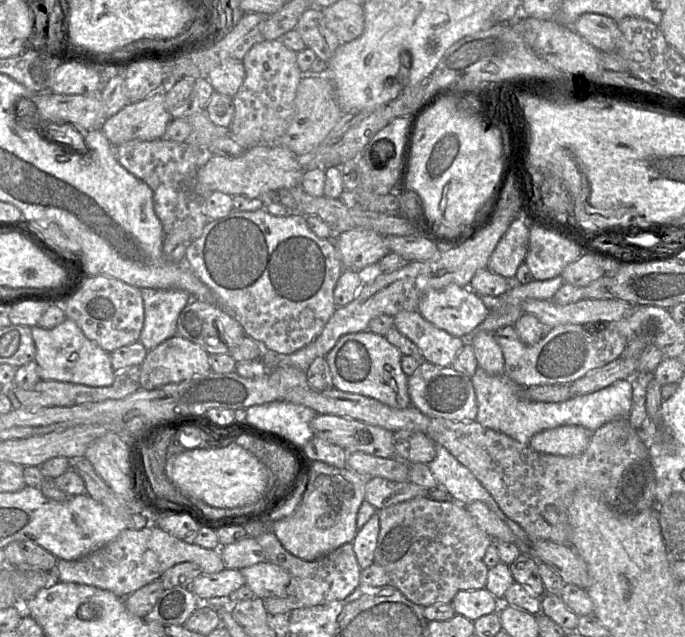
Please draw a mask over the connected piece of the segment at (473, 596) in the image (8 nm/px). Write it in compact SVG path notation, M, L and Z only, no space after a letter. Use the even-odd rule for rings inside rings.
M486 588L460 591L451 604L457 615L476 621L478 618L495 613L501 607L501 600L496 599Z

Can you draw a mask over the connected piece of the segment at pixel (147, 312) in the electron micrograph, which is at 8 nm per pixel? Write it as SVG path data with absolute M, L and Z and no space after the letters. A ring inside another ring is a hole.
M140 288L144 306L144 324L139 342L152 350L177 335L177 321L192 296L181 289Z

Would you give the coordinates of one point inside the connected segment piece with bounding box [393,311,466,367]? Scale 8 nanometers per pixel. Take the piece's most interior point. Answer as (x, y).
(438, 347)

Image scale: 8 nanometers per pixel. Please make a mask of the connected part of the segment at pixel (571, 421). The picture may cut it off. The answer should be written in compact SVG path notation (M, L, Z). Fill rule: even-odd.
M480 367L471 379L478 407L476 421L483 427L506 434L524 445L529 445L535 434L560 426L582 426L594 432L614 419L628 418L632 407L633 390L630 379L617 380L595 392L575 395L561 402L527 400L521 396L514 381L505 374L490 375Z

